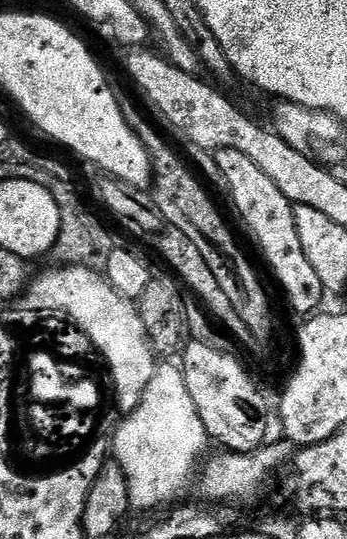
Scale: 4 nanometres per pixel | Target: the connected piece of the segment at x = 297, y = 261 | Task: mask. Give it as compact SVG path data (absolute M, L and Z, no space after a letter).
M232 149L214 150L217 167L221 167L221 175L225 175L226 192L231 193L231 201L237 212L243 216L249 232L255 236L263 257L269 268L275 272L287 301L299 313L311 315L320 308L325 290L321 279L317 279L317 271L313 271L309 259L305 259L305 251L301 247L301 239L297 239L297 223L295 222L295 206L277 188L277 183L253 163L241 151Z

